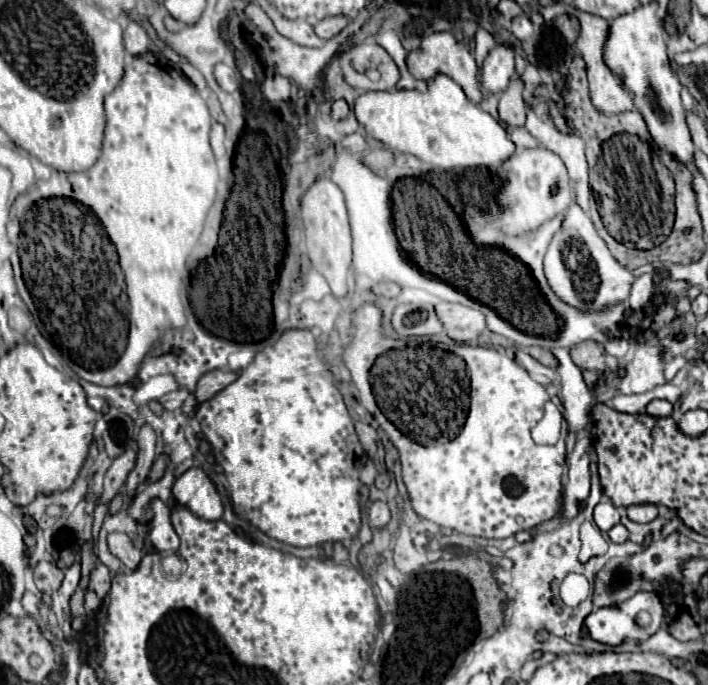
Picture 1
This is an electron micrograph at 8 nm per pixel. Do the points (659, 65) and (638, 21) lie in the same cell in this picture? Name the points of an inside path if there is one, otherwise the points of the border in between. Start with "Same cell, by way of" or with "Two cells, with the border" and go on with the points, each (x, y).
Same cell, by way of (644, 43)

